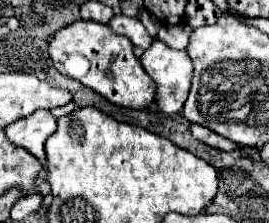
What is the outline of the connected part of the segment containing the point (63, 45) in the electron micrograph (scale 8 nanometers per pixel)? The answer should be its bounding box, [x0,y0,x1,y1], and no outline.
[48,20,156,110]

